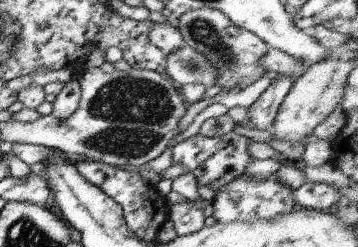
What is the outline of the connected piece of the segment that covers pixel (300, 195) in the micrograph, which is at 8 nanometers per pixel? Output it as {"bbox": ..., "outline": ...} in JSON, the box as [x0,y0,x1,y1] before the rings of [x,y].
{"bbox":[292,182,341,210],"outline":[[[306,182],[298,189],[292,189],[292,204],[294,208],[310,208],[311,210],[332,210],[333,205],[341,198],[336,188],[328,184]]]}

